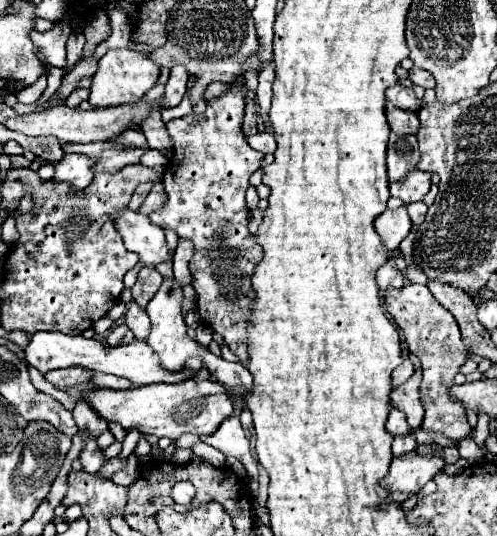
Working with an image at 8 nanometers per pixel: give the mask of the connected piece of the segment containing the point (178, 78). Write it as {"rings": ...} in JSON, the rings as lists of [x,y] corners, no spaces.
{"rings":[[[175,65],[171,69],[171,75],[169,75],[169,81],[165,83],[165,93],[163,93],[163,101],[159,103],[161,109],[169,109],[169,107],[177,107],[187,91],[187,71],[183,69],[183,65]]]}

